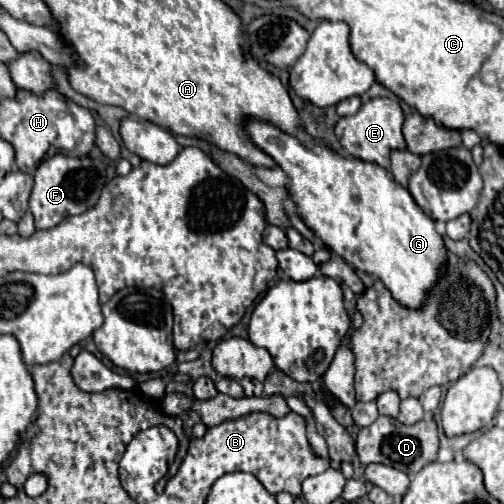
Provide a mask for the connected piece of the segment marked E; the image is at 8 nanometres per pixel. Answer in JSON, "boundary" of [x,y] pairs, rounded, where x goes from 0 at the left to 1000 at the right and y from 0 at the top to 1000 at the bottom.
{"boundary":[[[746,192],[746,196],[734,196],[730,204],[722,204],[706,228],[679,232],[667,244],[667,272],[690,308],[770,335],[774,300],[806,292],[806,280],[798,268],[798,248],[802,248],[802,224],[798,224],[794,204],[778,200],[770,192]]]}

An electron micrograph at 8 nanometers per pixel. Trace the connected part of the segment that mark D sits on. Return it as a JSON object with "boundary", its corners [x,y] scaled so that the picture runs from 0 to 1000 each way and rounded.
{"boundary":[[[750,827],[734,847],[714,851],[714,859],[706,867],[706,899],[722,923],[758,919],[758,923],[794,931],[817,946],[837,927],[865,915],[869,847],[865,847],[861,831],[841,831],[841,835],[829,835],[829,839],[810,847],[810,843],[798,843],[794,835],[786,835],[778,827]]]}

